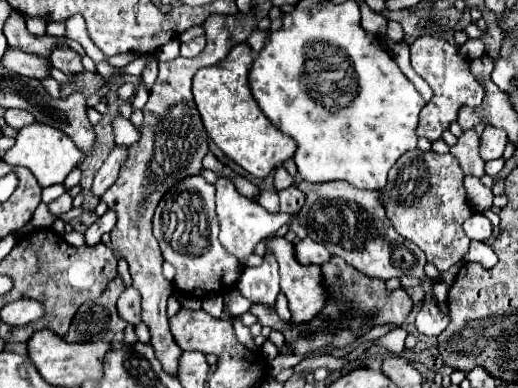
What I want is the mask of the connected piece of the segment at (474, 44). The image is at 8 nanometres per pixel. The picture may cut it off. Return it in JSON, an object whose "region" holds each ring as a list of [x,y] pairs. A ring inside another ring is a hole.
{"region":[[[468,39],[468,41],[459,48],[460,56],[468,59],[479,58],[483,56],[485,51],[485,45],[480,39]]]}

